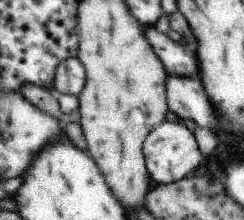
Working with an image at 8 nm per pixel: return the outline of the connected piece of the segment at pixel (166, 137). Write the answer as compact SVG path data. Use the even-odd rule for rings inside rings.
M167 120L154 127L147 134L142 143L142 154L147 173L157 184L179 182L179 179L185 177L189 171L195 173L195 169L199 169L199 165L203 167L201 161L206 165L207 159L213 155L211 153L208 157L203 157L199 153L197 145L195 145L195 139L191 135L191 129L187 129L187 125L184 126L181 123Z

